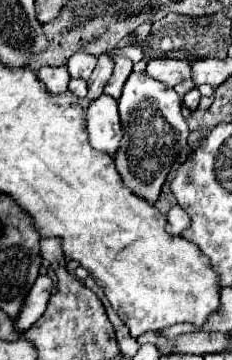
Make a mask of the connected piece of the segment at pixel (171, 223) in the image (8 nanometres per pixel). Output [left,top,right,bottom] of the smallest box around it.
[166,205,192,235]

